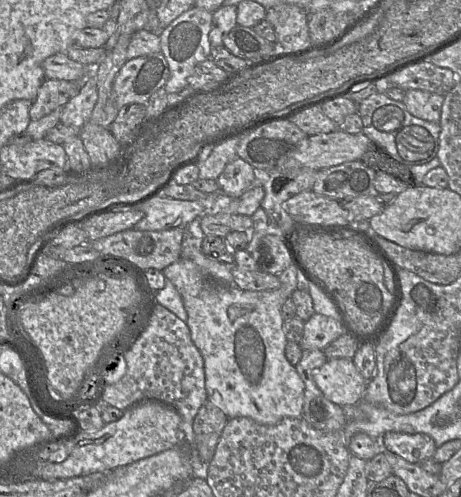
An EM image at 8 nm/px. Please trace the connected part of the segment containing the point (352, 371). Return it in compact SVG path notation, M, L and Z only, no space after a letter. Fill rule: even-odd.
M338 358L327 360L320 368L313 370L313 378L326 399L340 405L357 405L363 400L367 382L357 370L352 359Z

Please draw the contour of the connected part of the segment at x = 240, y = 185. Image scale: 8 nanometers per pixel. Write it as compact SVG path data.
M240 157L229 162L217 178L219 188L230 198L240 197L255 182L254 168Z

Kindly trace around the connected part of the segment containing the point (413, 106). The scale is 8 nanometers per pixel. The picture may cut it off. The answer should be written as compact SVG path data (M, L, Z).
M419 89L406 90L403 103L413 116L440 124L445 96Z

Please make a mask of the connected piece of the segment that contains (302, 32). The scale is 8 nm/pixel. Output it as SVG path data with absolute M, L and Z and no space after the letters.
M294 4L267 8L265 20L274 28L284 52L293 55L312 48L309 35L309 14Z

